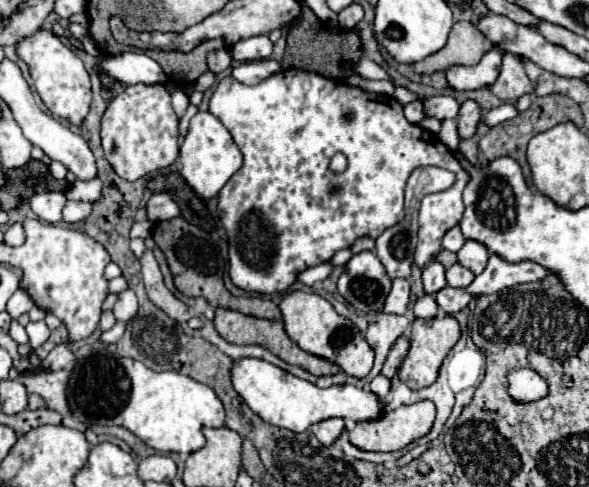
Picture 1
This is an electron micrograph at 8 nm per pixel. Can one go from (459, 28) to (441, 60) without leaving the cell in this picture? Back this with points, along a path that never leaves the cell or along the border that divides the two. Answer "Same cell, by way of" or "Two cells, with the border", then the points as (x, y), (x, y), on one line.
Same cell, by way of (455, 44)

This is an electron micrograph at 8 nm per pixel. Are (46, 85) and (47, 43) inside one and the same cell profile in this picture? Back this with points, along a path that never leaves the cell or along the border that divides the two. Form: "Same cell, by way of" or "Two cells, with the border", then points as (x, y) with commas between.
Same cell, by way of (49, 64)

